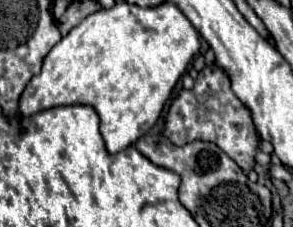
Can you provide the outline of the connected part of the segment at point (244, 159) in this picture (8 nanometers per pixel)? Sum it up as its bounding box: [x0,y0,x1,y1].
[164,66,258,170]

